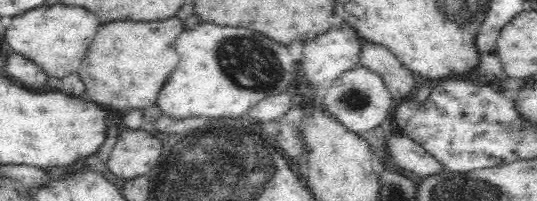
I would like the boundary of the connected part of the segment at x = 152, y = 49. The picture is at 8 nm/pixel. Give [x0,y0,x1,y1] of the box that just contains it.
[78,17,184,112]

